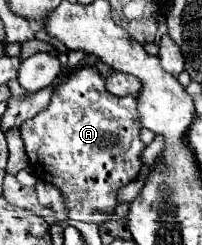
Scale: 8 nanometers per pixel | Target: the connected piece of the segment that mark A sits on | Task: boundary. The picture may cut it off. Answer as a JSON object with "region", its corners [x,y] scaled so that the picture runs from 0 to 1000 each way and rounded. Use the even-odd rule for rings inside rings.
{"region":[[[475,278],[366,294],[317,351],[267,367],[248,424],[99,514],[149,678],[188,727],[257,743],[317,816],[356,898],[455,873],[564,873],[584,776],[693,702],[693,498],[673,498],[673,400],[554,392],[515,367],[515,318]]]}

